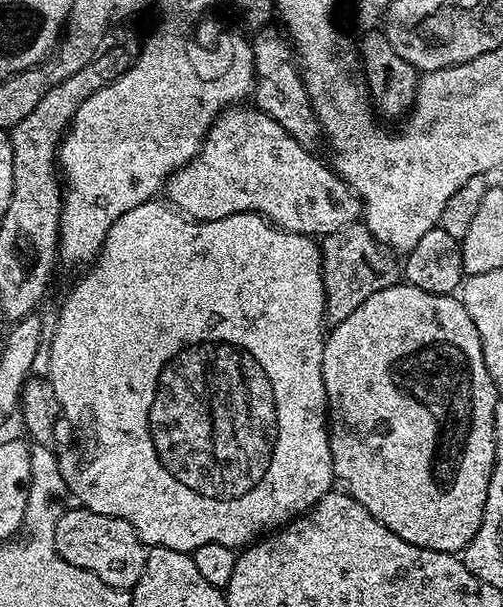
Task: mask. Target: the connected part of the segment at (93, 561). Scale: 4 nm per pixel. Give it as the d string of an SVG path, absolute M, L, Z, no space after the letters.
M82 507L62 512L55 525L56 552L69 565L95 573L104 584L121 590L132 590L142 576L148 550L126 519L95 513Z

